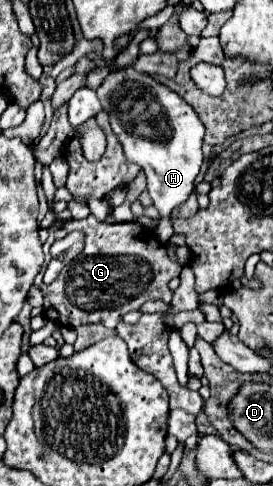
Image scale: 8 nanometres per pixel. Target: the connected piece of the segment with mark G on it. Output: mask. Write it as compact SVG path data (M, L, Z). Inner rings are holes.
M88 216L84 220L56 220L50 226L50 236L43 244L43 253L45 261L41 267L34 284L40 286L42 294L44 294L44 316L56 324L68 326L68 328L78 328L80 324L90 324L90 322L98 322L104 324L106 328L114 330L118 322L122 322L124 314L132 312L132 310L140 310L140 306L144 302L150 300L164 300L170 302L172 300L172 290L168 288L168 282L176 276L180 276L182 266L172 262L168 258L166 246L158 240L158 236L154 234L154 230L148 230L144 226L140 226L138 222L118 222L118 224L108 224L108 222L98 222L94 216ZM72 230L82 230L86 234L84 238L84 250L80 252L80 256L76 260L72 260L68 266L62 268L62 272L58 274L58 278L52 284L44 284L42 282L42 274L46 271L50 261L49 249L52 242L56 242L60 236L66 236Z

